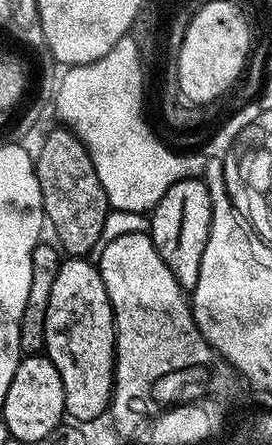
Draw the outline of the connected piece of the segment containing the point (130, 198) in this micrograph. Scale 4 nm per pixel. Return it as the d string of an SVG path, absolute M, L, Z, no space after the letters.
M122 42L120 46L117 46L112 55L106 56L105 60L101 63L94 64L93 67L83 68L68 68L65 71L66 75L60 76L59 82L56 84L55 90L55 115L58 120L62 119L64 126L73 134L79 136L81 143L89 151L89 157L95 167L95 173L99 177L99 185L103 185L103 193L107 193L107 201L110 208L114 212L117 211L130 211L131 214L137 215L140 211L145 213L152 212L156 207L159 200L163 197L163 193L167 193L167 189L171 189L171 185L175 185L180 179L191 179L200 176L205 170L205 164L207 162L206 156L195 155L197 153L184 153L177 154L170 150L165 150L164 147L160 147L157 144L157 140L153 139L149 131L146 131L145 123L141 121L141 115L138 115L138 91L141 91L141 79L140 72L138 71L137 52L134 51L133 43Z

